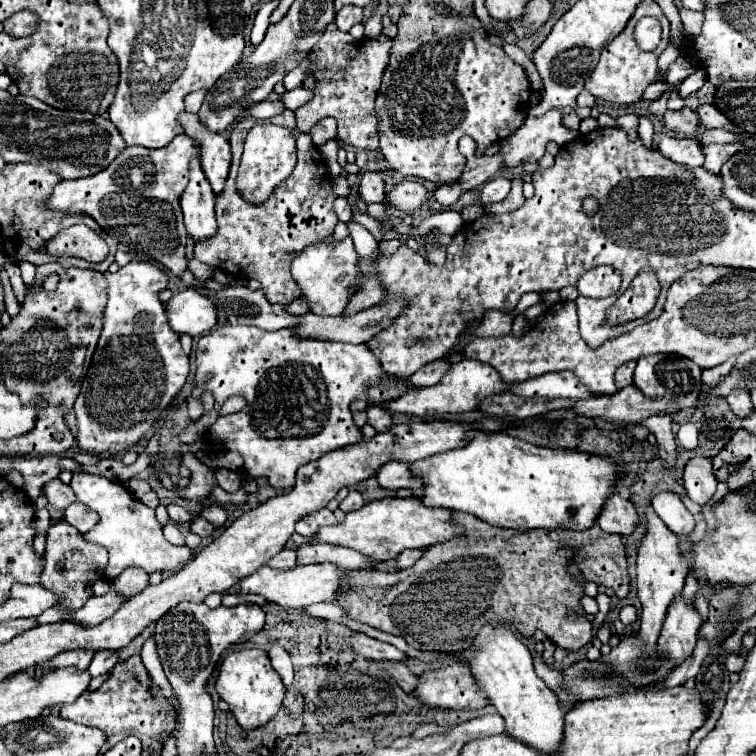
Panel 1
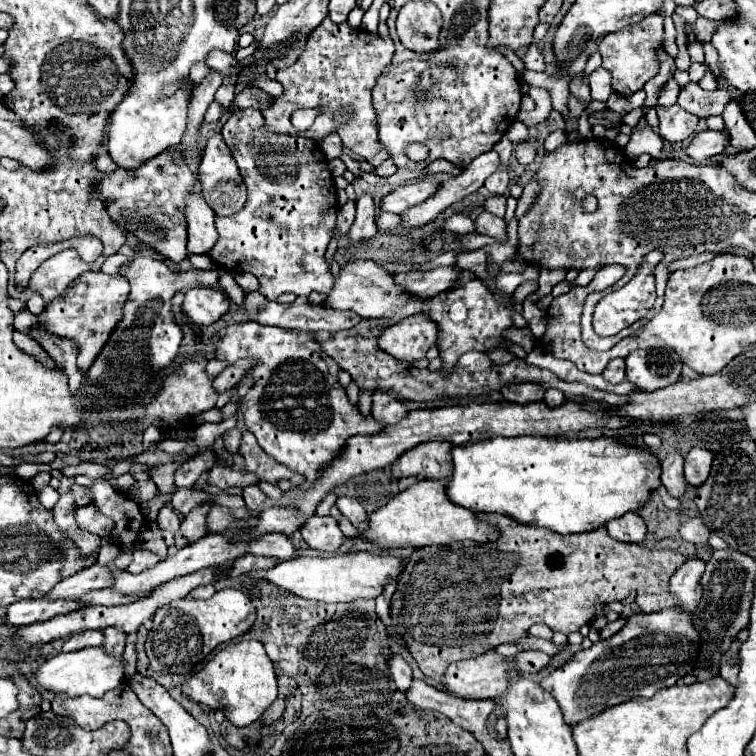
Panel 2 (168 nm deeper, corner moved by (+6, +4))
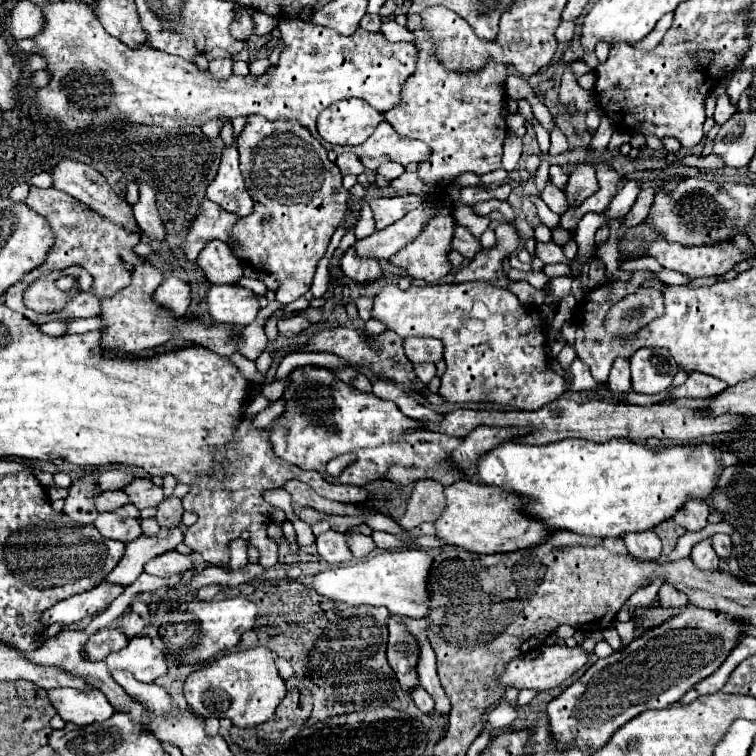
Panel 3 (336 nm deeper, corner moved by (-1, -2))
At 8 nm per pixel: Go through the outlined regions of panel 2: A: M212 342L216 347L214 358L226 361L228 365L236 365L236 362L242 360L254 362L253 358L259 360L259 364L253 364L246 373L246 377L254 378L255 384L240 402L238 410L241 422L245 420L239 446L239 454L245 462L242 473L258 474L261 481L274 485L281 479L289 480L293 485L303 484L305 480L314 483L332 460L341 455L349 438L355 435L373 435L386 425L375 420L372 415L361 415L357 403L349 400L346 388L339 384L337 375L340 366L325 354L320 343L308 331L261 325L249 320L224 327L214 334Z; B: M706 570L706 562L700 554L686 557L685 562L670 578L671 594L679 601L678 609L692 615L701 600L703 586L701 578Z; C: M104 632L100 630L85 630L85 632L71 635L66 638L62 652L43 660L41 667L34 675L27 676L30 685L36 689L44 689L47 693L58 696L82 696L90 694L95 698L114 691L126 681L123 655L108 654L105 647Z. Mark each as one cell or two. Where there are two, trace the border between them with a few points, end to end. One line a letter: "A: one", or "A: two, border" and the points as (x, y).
A: two, border (243, 429), (245, 428), (251, 432), (258, 445), (271, 457), (301, 473), (306, 479)
B: one
C: two, border (101, 645), (90, 645), (76, 651), (62, 652)

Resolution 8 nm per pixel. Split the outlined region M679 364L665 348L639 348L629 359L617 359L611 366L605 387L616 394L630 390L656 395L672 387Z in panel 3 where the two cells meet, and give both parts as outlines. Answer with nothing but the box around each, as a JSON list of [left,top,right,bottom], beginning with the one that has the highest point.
[[629,348,679,395],[605,359,631,394]]

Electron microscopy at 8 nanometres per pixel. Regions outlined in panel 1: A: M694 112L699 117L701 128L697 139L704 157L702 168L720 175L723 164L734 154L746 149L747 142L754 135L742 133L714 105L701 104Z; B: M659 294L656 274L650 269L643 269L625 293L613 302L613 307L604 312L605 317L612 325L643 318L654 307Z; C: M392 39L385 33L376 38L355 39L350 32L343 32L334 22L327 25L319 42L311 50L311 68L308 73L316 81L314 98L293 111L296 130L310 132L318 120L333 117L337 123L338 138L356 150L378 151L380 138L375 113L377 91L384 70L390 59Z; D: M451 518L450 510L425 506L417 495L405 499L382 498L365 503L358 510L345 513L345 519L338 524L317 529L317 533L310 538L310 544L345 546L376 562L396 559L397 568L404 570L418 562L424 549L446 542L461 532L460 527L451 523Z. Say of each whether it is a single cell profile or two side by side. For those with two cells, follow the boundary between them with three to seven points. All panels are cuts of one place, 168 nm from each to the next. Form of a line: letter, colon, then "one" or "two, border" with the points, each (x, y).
A: two, border (701, 128), (723, 127), (730, 131), (741, 133)
B: one
C: one
D: two, border (423, 549), (408, 548), (403, 550), (396, 558)

